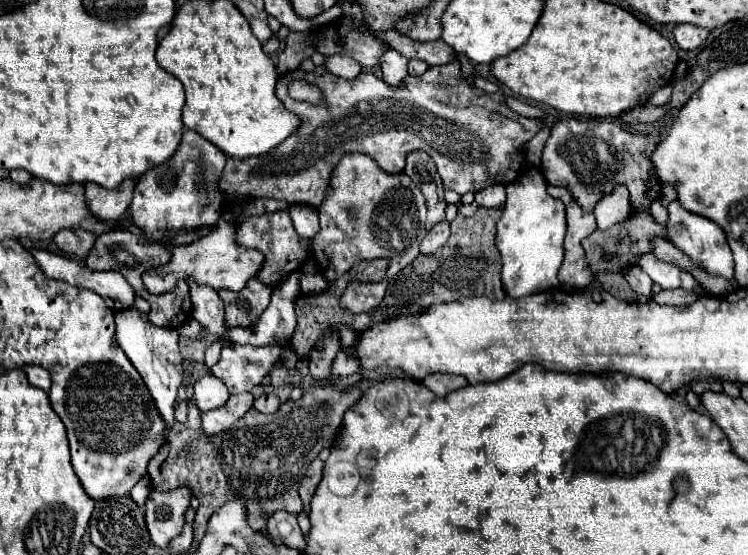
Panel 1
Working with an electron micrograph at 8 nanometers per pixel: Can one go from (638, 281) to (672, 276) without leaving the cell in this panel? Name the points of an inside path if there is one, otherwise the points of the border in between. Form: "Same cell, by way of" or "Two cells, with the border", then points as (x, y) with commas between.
Two cells, with the border (635, 264), (637, 267), (640, 267), (640, 270), (643, 270), (649, 277), (651, 277), (651, 279), (653, 279), (653, 283), (655, 284)

